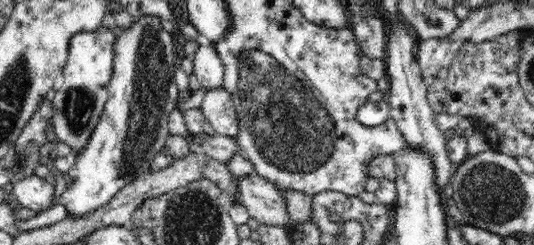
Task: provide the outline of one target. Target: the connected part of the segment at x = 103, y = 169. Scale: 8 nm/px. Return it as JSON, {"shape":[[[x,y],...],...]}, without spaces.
{"shape":[[[143,16],[132,29],[116,36],[115,50],[113,50],[115,68],[109,84],[109,98],[87,144],[81,148],[81,152],[75,153],[75,164],[68,172],[68,188],[58,199],[58,204],[67,211],[67,218],[85,218],[107,205],[126,184],[147,173],[153,158],[166,146],[166,139],[169,136],[169,113],[175,108],[179,90],[173,78],[175,42],[171,34],[162,29],[159,23],[161,19],[159,16]]]}

